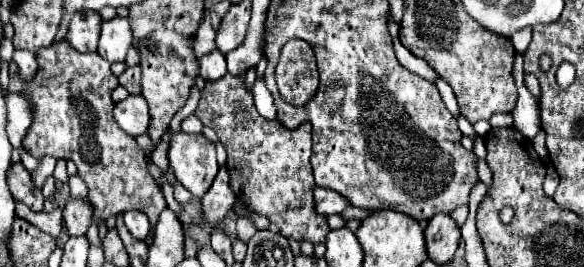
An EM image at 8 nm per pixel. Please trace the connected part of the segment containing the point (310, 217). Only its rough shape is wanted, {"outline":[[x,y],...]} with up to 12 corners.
{"outline":[[243,77],[195,115],[225,145],[231,189],[283,237],[325,241],[309,123],[263,119]]}

